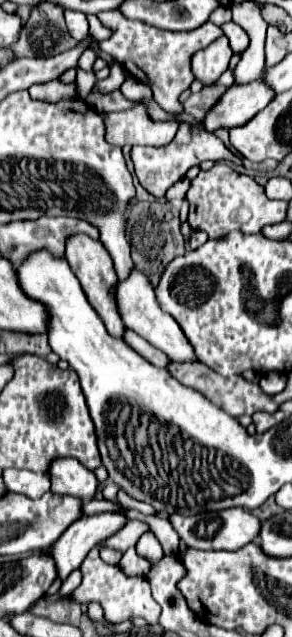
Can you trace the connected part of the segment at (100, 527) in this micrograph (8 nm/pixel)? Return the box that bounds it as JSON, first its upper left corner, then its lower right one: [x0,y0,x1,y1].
[49,512,127,580]

